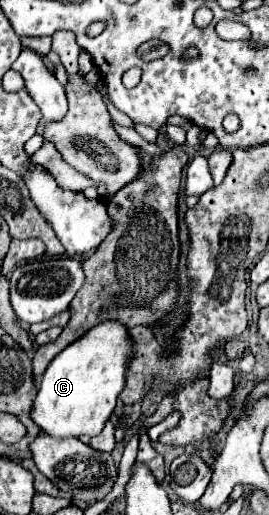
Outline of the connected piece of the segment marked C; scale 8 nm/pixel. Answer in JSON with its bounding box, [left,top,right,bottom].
[33,319,135,437]

